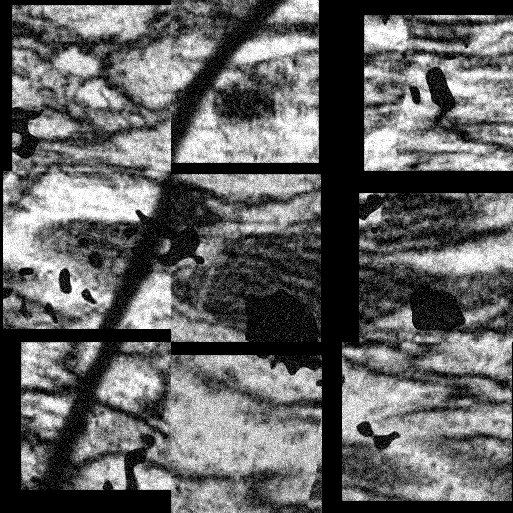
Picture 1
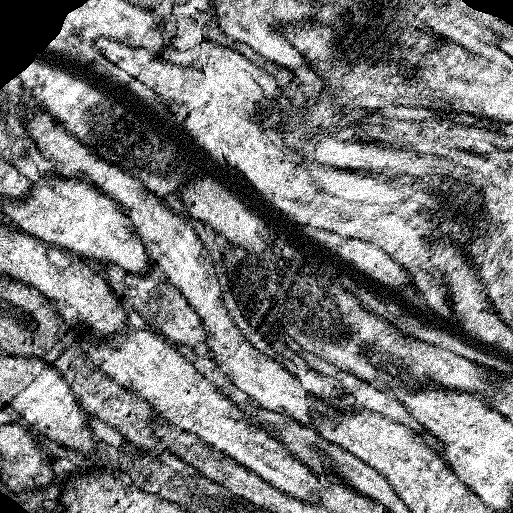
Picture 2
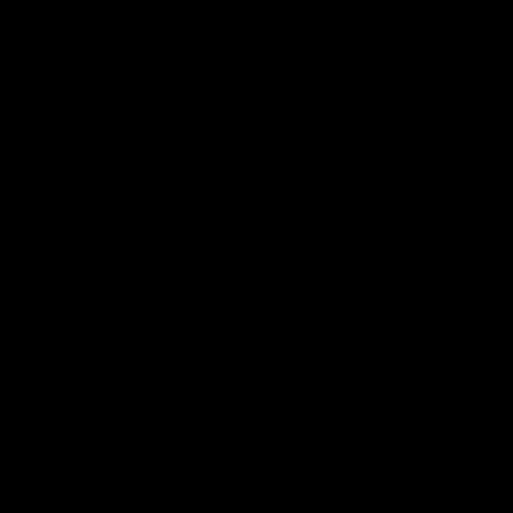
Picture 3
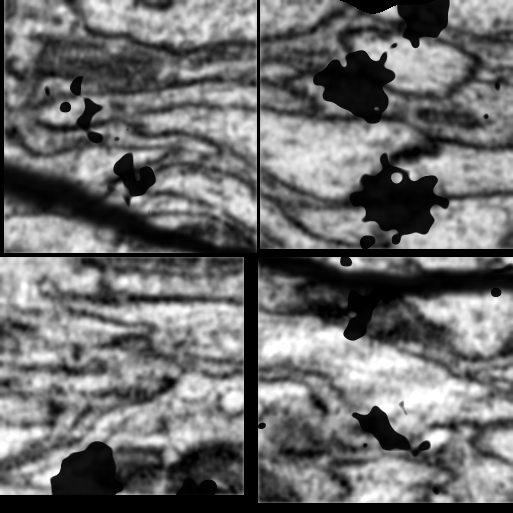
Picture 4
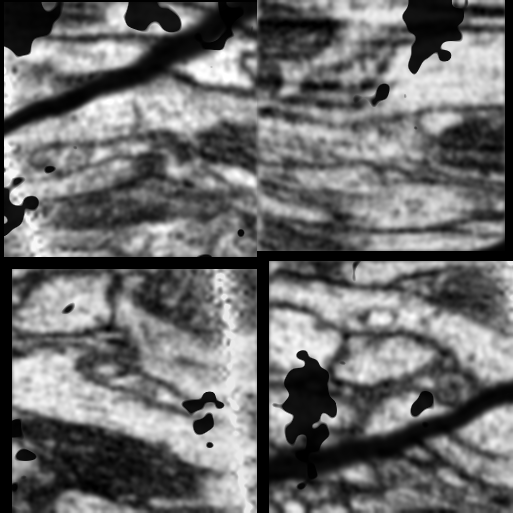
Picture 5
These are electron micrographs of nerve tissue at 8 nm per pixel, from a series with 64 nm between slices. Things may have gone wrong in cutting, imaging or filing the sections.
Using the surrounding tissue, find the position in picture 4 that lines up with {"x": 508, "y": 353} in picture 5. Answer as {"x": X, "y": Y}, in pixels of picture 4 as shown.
{"x": 250, "y": 211}

